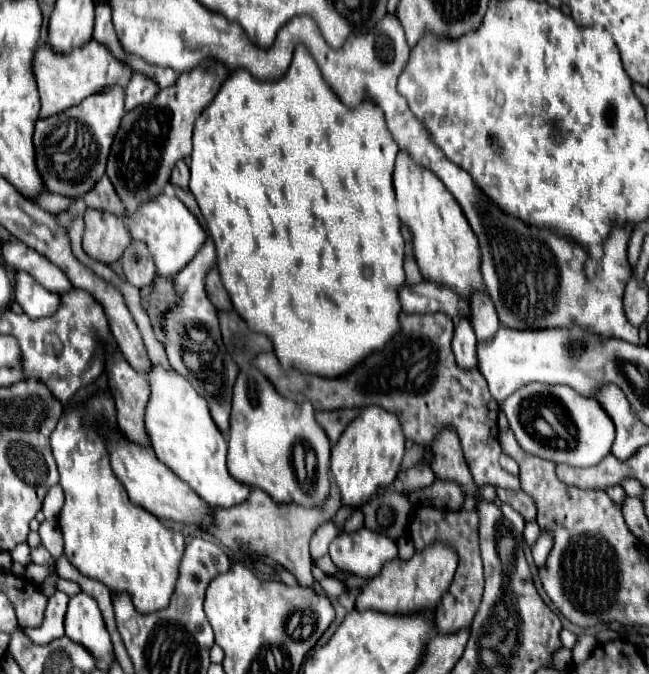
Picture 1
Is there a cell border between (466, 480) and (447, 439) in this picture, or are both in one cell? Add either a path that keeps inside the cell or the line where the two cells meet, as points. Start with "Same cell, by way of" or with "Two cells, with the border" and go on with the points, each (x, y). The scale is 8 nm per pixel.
Same cell, by way of (454, 460)

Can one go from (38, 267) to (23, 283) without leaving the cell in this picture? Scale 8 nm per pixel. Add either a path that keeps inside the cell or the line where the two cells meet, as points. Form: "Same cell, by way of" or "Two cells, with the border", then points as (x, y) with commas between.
Two cells, with the border (17, 271), (31, 274), (36, 279), (36, 282), (39, 282), (46, 290), (60, 295)

